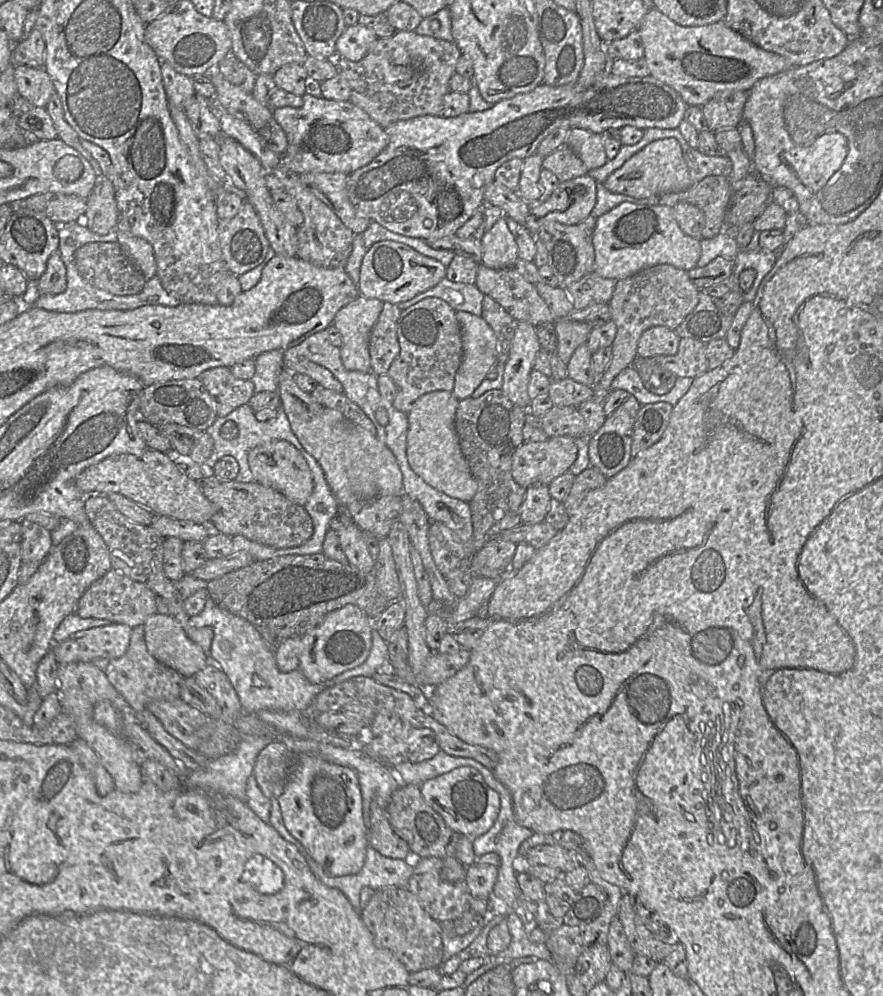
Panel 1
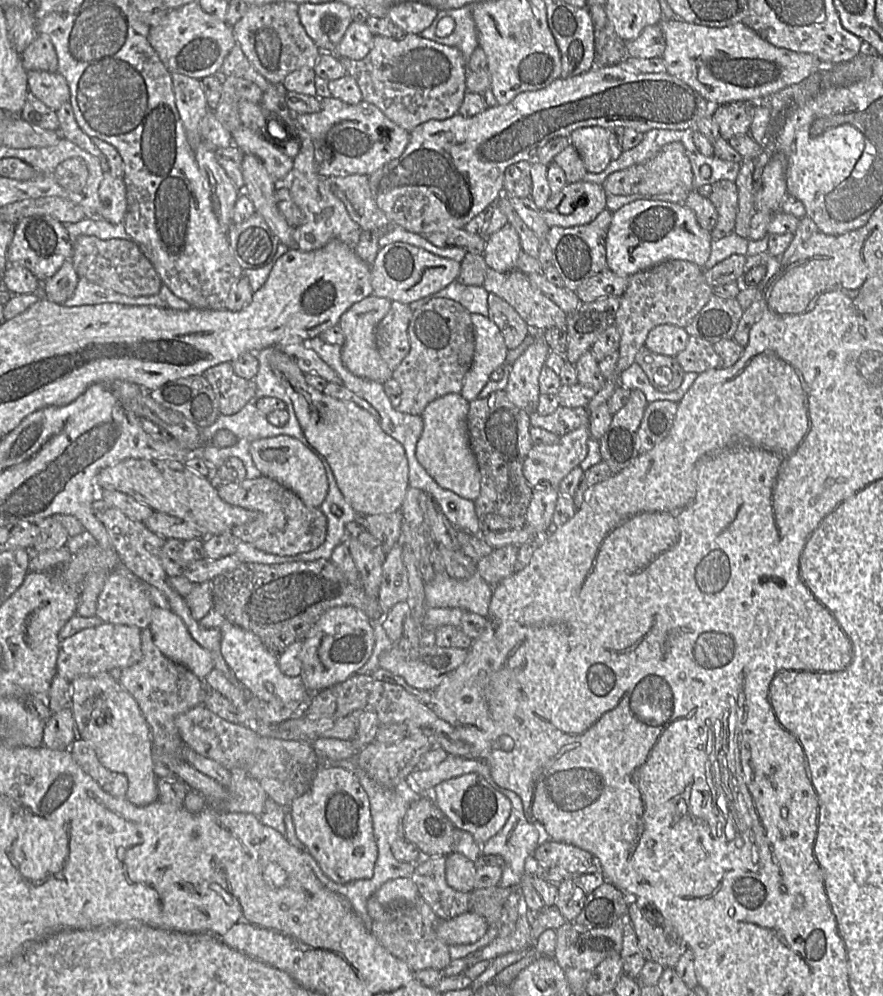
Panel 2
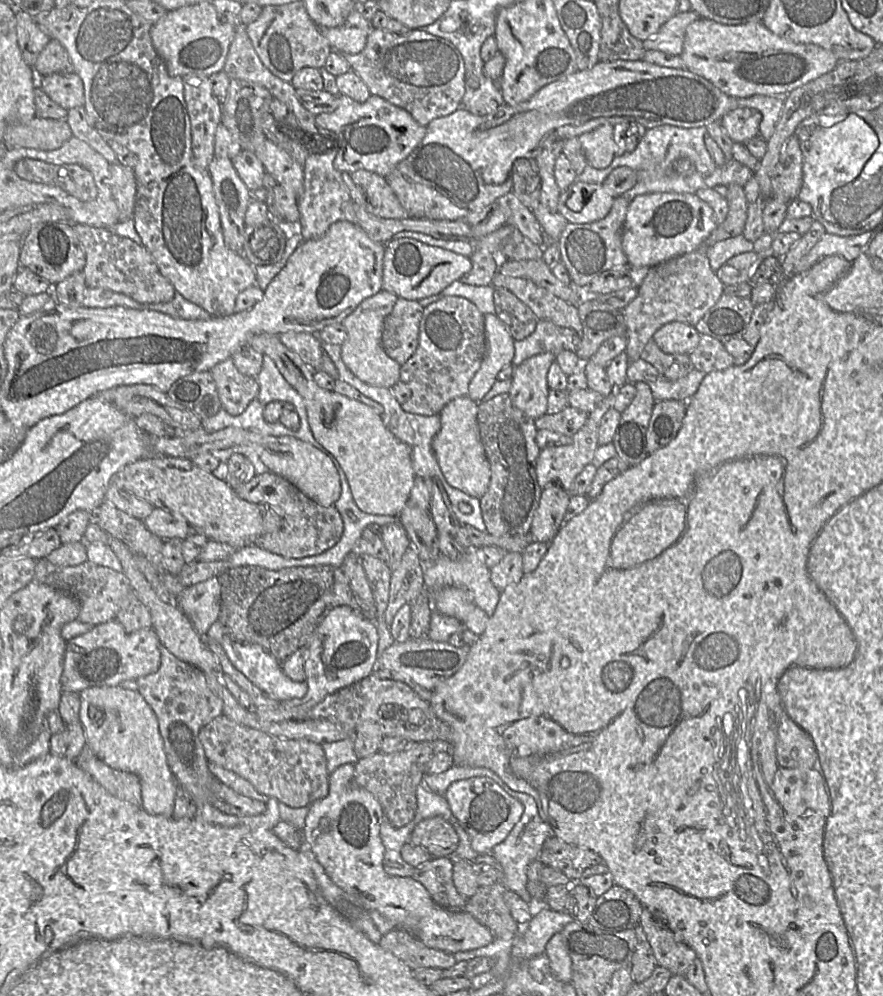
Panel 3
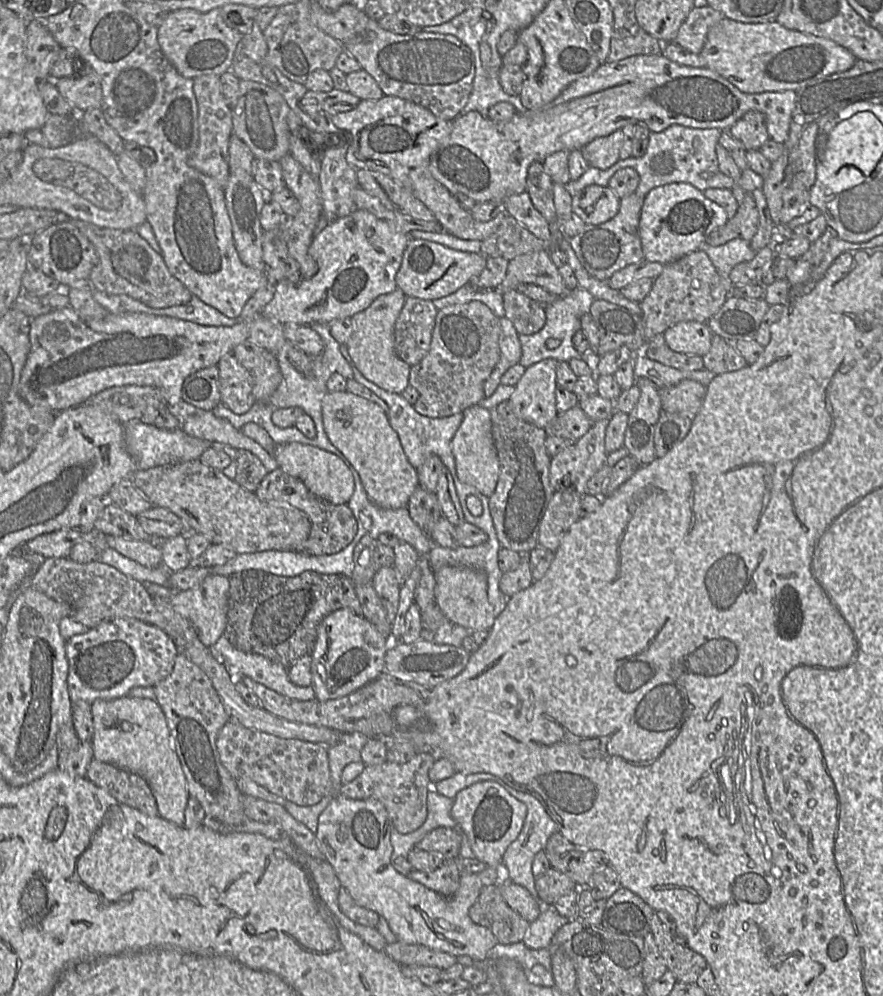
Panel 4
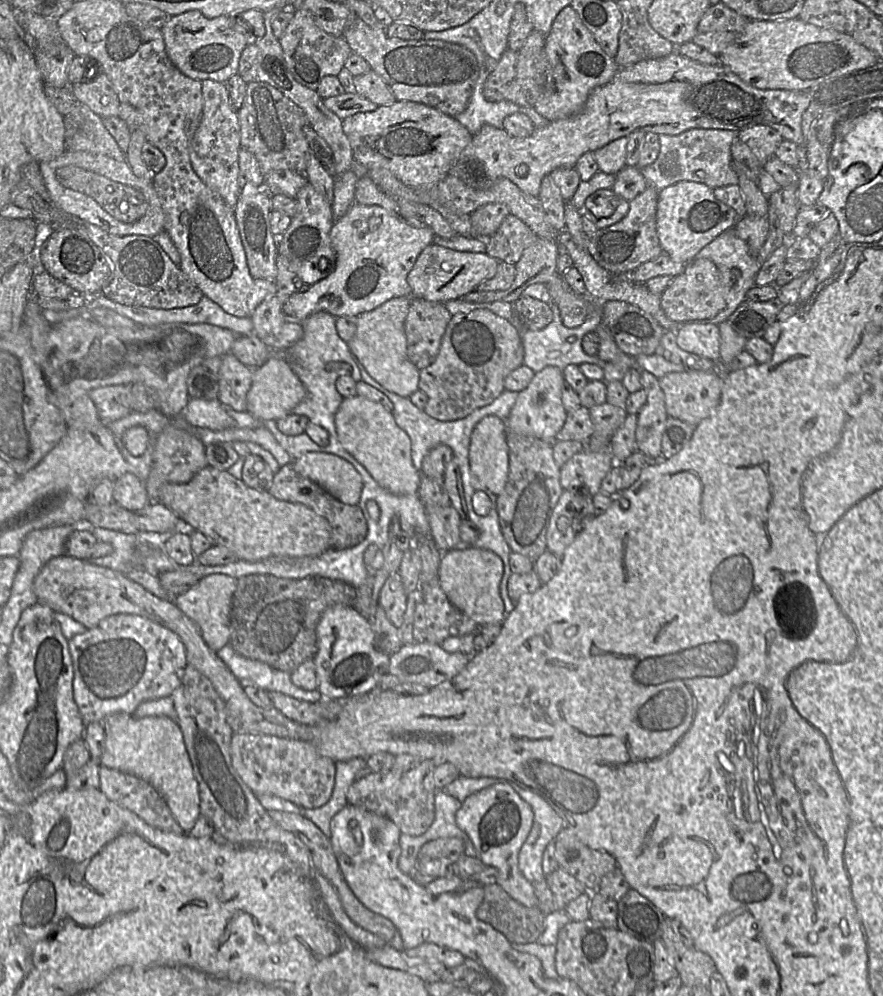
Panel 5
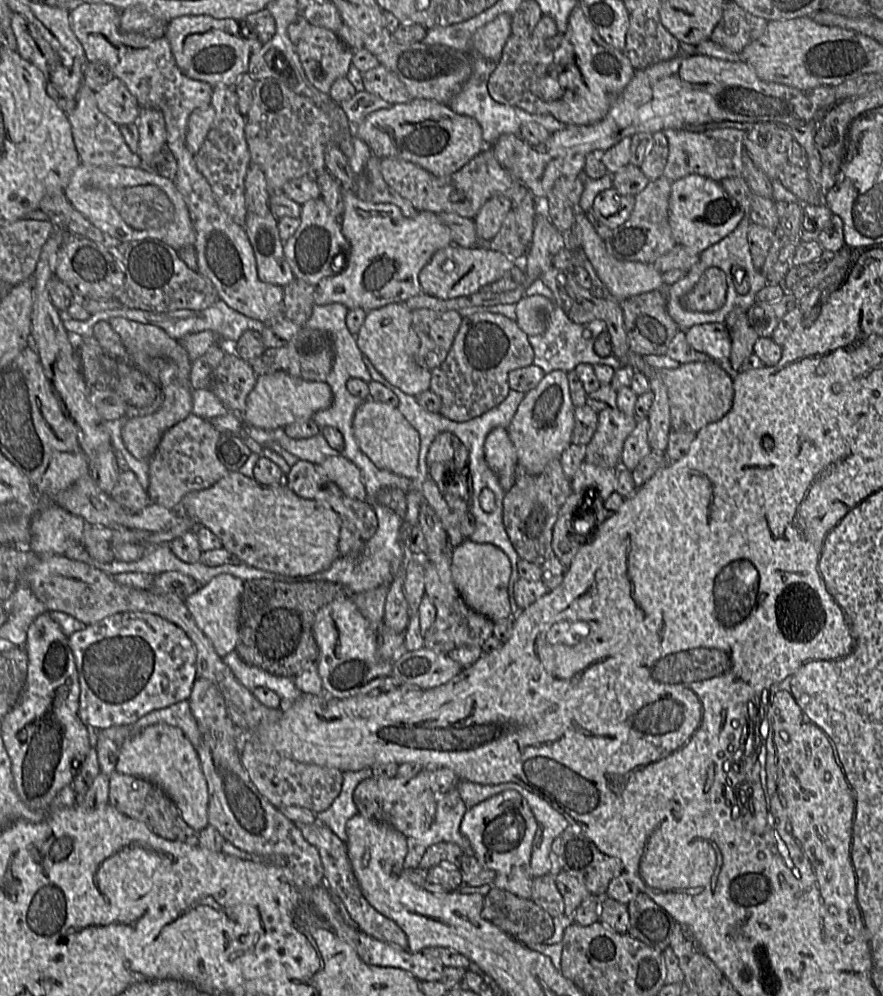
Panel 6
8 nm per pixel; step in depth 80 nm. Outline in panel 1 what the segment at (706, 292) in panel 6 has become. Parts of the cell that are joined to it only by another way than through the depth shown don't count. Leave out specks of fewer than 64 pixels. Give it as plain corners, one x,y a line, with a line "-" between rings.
670,264
645,268
638,273
617,281
608,302
610,320
617,327
616,337
611,345
612,358
604,373
598,378
597,389
611,390
614,378
632,366
637,358
637,345
642,333
654,326
675,329
696,307
700,289
691,281
688,271

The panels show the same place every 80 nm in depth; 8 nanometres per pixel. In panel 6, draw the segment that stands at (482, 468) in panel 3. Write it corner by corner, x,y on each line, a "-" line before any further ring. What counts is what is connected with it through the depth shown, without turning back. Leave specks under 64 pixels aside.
496,427
488,434
484,454
487,464
498,476
501,486
509,491
514,484
517,454
505,428

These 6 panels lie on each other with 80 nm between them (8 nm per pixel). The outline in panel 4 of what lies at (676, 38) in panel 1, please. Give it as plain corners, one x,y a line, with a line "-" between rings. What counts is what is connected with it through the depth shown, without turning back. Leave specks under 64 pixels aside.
727,18
710,28
699,56
704,67
715,71
744,93
797,90
824,76
846,71
857,61
849,50
830,39
787,29
775,20
743,23

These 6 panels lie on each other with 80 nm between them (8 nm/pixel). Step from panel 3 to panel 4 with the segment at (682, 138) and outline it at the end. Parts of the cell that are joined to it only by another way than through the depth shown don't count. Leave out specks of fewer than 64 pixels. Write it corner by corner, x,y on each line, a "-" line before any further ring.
672,125
661,132
651,132
647,150
643,156
620,159
606,170
589,166
580,178
565,185
566,190
573,197
590,185
606,187
613,174
624,168
632,168
637,172
639,184
634,194
641,197
645,197
654,188
672,183
688,183
701,191
710,188
734,189
737,187
751,193
755,189
761,189
764,177
749,168
741,170
742,173
738,182
720,170
716,146
722,132
717,128
699,129
681,125

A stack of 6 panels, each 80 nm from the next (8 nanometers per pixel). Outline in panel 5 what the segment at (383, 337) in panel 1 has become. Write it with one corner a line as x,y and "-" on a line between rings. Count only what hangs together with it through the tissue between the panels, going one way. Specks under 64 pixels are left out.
414,298
405,319
407,355
420,370
437,358
446,327
452,317
444,304

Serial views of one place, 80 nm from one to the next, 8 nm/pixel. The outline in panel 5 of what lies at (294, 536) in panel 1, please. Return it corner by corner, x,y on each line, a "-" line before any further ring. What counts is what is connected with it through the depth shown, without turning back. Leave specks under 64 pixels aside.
291,463
281,466
274,474
268,492
278,500
303,504
327,519
331,526
330,549
340,550
348,548
364,540
368,534
368,522
358,504
349,505
339,501
317,483
298,474
293,469

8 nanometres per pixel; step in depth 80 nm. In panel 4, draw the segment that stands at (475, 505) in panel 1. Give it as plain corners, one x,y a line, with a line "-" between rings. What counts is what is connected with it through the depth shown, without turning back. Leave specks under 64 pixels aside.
510,401
489,411
500,465
496,489
489,497
489,510
501,546
527,555
538,546
540,525
555,492
549,480
551,456
545,447
547,434
517,417

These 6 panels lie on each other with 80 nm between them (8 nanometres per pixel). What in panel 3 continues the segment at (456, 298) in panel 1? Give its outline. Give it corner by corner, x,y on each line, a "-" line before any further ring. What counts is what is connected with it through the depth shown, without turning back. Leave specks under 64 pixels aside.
459,280
454,281
443,291
436,295
432,295
419,300
419,304
423,307
438,301
442,297
456,296
462,297
474,303
479,311
483,314
495,314
495,306
493,300
494,287
491,285
486,286
473,286
464,284

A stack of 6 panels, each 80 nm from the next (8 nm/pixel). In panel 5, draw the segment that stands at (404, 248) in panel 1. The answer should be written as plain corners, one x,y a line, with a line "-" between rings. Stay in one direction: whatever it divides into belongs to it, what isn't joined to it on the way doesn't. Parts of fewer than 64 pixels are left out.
435,243
427,245
407,276
414,298
444,303
458,299
475,290
484,280
493,277
497,271
499,260
486,252
458,251

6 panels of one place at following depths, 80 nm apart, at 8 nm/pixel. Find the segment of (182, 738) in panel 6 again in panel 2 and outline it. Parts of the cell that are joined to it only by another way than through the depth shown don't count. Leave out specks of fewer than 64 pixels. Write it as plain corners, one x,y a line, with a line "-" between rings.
108,672
78,677
70,685
70,708
78,738
94,749
105,768
127,777
128,801
137,806
147,806
157,801
158,775
154,770
151,732
136,700

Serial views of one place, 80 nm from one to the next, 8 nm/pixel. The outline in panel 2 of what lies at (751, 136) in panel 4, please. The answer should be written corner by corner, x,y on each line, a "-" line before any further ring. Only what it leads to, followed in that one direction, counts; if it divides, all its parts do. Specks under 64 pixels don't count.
734,101
716,106
712,117
723,139
749,134
753,119
752,102
757,101

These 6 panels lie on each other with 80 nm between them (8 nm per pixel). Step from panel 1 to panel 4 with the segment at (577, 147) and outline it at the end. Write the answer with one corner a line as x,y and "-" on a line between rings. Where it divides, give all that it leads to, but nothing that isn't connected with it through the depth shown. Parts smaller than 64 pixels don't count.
617,130
608,136
599,137
586,144
581,151
590,166
606,170
620,160
624,134

